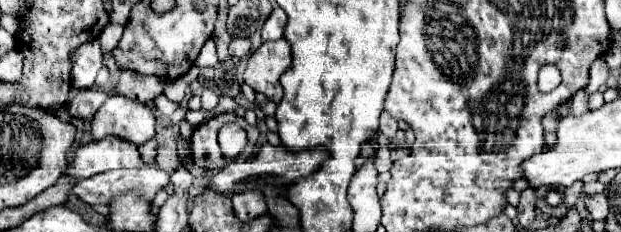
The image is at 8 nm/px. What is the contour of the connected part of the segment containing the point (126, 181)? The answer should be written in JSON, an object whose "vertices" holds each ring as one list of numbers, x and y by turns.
{"vertices":[[151,165,141,169,115,169,109,173,97,173,93,177,77,181,73,193,89,205,109,205,113,195,127,189,137,189,147,199,153,199,155,193,165,189,167,183,169,175,163,169]]}

